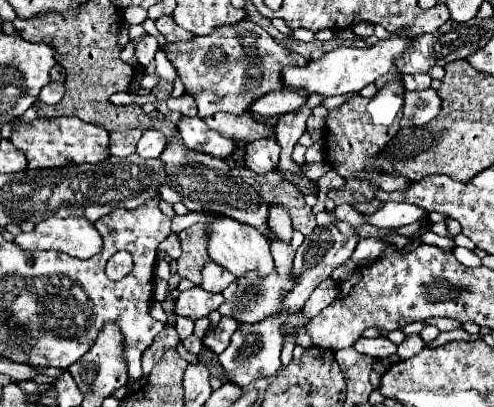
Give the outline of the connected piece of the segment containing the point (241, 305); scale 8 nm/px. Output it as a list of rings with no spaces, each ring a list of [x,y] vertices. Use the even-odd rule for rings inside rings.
[[[280,240],[276,242],[270,242],[272,244],[272,256],[274,256],[274,264],[276,264],[276,270],[274,270],[274,276],[270,276],[270,280],[264,280],[264,284],[258,284],[258,280],[236,280],[234,284],[230,284],[222,296],[224,296],[224,302],[222,306],[218,306],[218,312],[222,316],[230,316],[238,322],[260,322],[268,316],[278,316],[280,312],[280,300],[282,296],[292,288],[292,278],[290,278],[290,272],[292,272],[292,260],[294,260],[294,248],[282,244]]]

